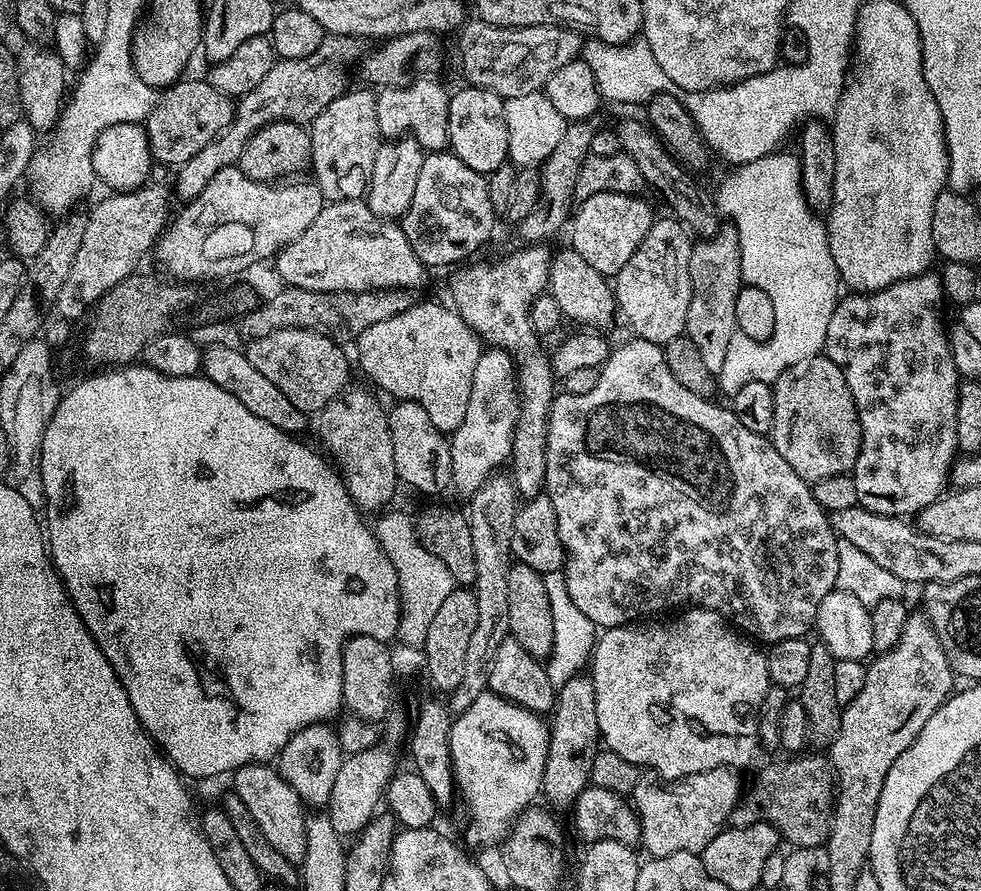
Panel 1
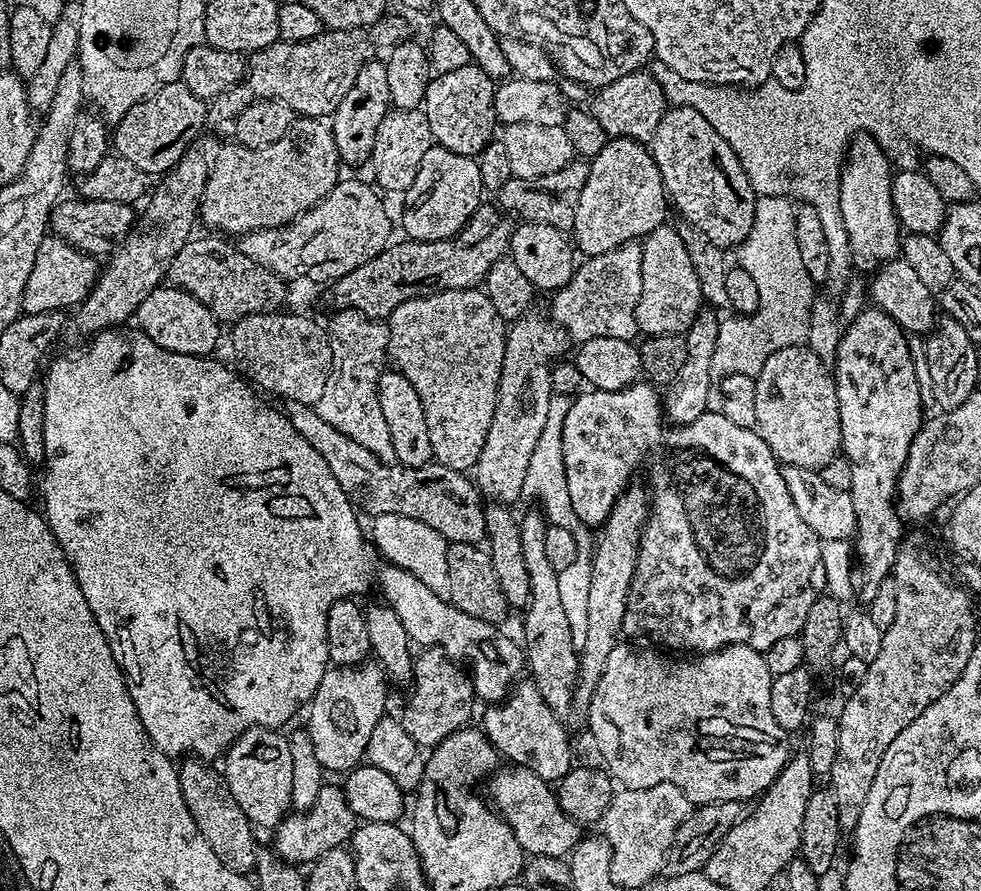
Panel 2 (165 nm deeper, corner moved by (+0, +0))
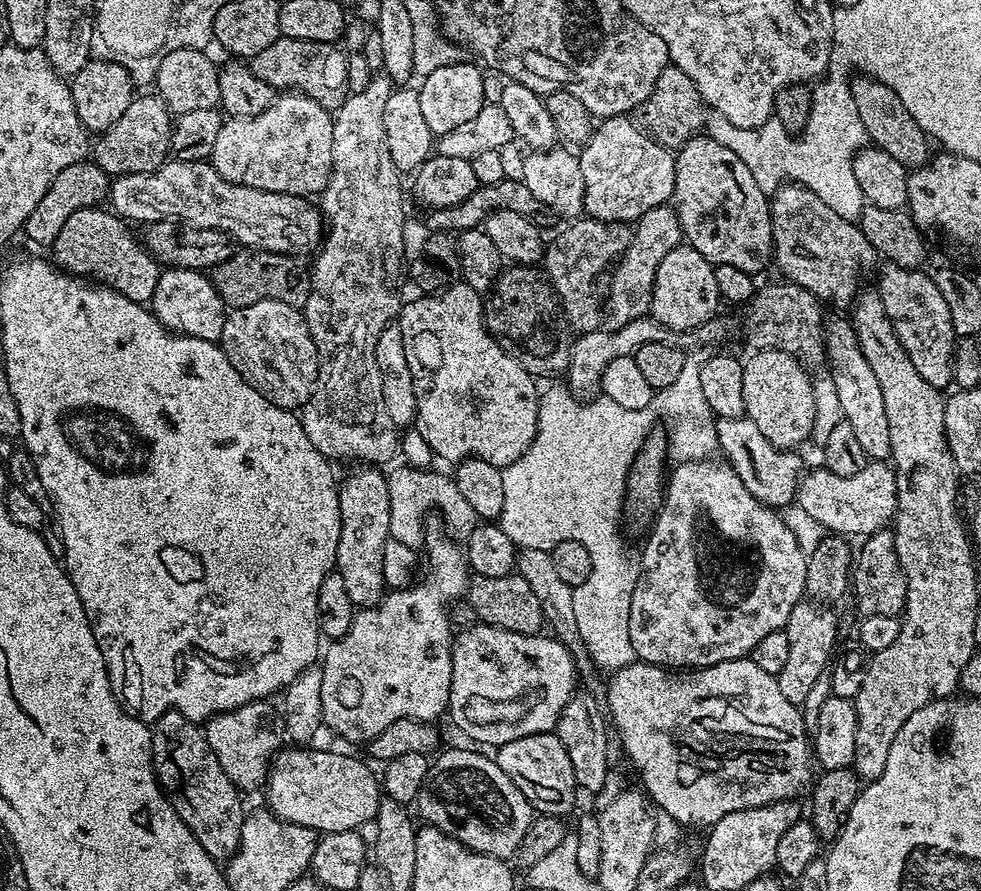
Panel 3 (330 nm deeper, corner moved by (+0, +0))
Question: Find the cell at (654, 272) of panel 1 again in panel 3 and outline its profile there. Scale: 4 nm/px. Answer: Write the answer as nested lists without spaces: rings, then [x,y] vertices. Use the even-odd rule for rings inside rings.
[[[681,242],[674,250],[670,250],[670,254],[666,254],[666,258],[662,258],[652,291],[652,319],[671,332],[689,332],[691,328],[713,319],[717,315],[716,307],[721,307],[721,304],[718,282],[714,279],[714,265],[702,258],[698,250]]]

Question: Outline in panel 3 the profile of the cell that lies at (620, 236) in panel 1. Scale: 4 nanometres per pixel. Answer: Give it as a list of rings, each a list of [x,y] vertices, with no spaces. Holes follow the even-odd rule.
[[[627,115],[601,119],[578,155],[584,183],[584,212],[591,219],[631,225],[646,210],[654,210],[672,200],[675,155],[650,139],[635,119]]]

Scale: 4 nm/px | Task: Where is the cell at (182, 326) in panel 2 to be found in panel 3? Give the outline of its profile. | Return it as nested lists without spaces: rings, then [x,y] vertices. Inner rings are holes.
[[[164,268],[158,278],[158,286],[154,286],[150,311],[164,328],[178,336],[216,342],[222,334],[226,305],[204,272],[195,272],[189,268]]]

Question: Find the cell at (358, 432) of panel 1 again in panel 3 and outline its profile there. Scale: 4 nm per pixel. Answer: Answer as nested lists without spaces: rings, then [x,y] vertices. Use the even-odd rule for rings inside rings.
[[[373,76],[376,77],[365,88],[357,92],[355,89],[334,112],[332,173],[318,200],[326,221],[326,235],[315,253],[316,265],[310,268],[310,298],[306,298],[302,309],[310,338],[314,338],[318,350],[318,378],[316,391],[304,403],[302,419],[306,438],[310,438],[329,461],[360,460],[356,462],[384,466],[392,455],[397,455],[398,429],[382,399],[382,378],[378,374],[378,362],[374,362],[374,350],[378,346],[378,334],[397,319],[402,307],[400,263],[404,260],[404,192],[400,189],[402,174],[394,166],[394,158],[390,158],[386,126],[382,126],[382,110],[386,110],[386,98],[390,98],[394,85],[389,76]]]

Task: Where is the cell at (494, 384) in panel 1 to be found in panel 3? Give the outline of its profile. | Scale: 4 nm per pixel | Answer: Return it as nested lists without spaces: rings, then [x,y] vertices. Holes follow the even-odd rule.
[[[663,204],[654,210],[646,210],[642,218],[635,221],[632,241],[623,256],[611,269],[612,281],[608,284],[606,296],[606,320],[612,328],[621,328],[652,311],[652,291],[662,258],[670,254],[682,242],[680,223],[675,207]]]

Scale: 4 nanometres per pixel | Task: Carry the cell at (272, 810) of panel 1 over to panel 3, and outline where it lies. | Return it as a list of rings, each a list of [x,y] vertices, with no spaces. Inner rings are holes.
[[[255,700],[246,706],[234,709],[233,712],[220,712],[212,716],[202,728],[206,742],[210,742],[210,750],[222,762],[222,770],[241,790],[256,788],[265,783],[268,769],[277,752],[286,744],[283,715],[268,700]]]

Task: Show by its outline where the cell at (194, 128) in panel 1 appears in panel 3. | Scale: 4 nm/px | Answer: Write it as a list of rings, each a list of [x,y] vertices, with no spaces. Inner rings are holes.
[[[137,95],[130,106],[126,106],[122,118],[118,118],[118,122],[111,124],[102,133],[97,144],[95,141],[90,152],[91,159],[112,178],[135,172],[153,172],[169,159],[168,146],[173,119],[173,113],[169,112],[160,96]]]

